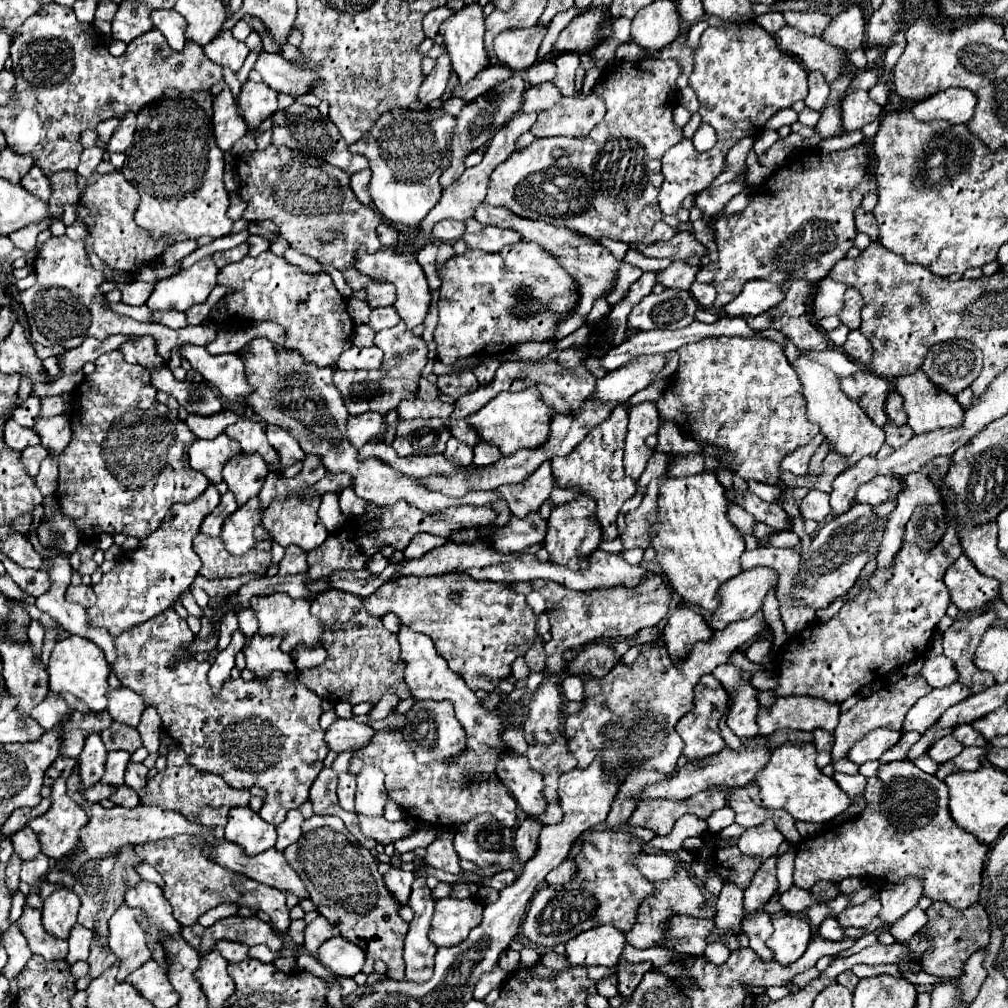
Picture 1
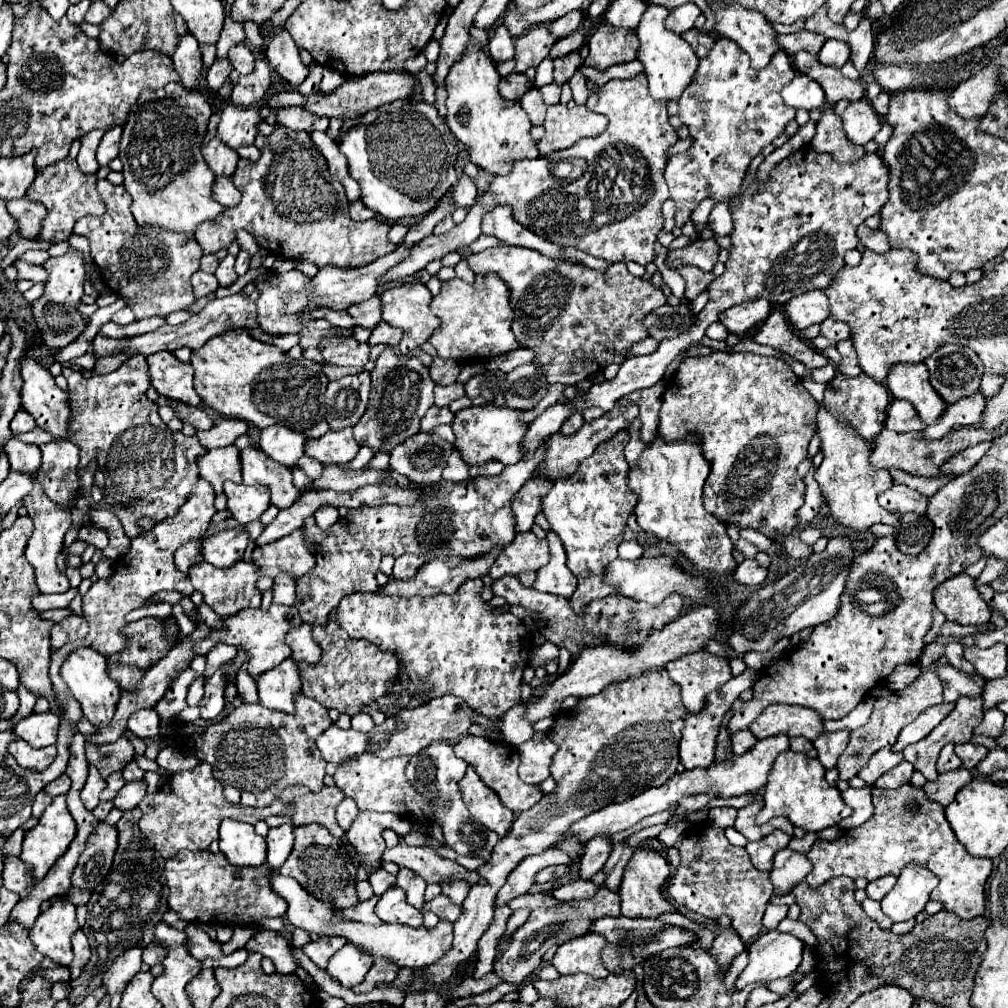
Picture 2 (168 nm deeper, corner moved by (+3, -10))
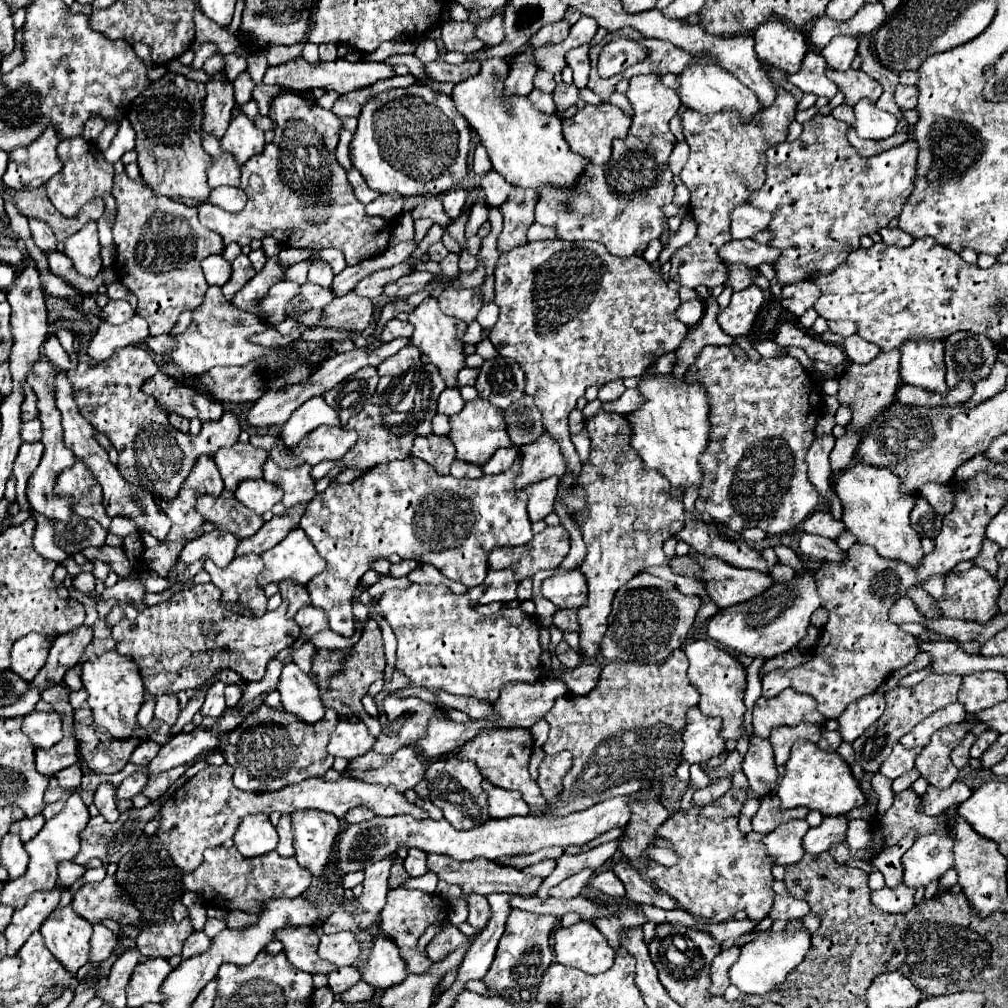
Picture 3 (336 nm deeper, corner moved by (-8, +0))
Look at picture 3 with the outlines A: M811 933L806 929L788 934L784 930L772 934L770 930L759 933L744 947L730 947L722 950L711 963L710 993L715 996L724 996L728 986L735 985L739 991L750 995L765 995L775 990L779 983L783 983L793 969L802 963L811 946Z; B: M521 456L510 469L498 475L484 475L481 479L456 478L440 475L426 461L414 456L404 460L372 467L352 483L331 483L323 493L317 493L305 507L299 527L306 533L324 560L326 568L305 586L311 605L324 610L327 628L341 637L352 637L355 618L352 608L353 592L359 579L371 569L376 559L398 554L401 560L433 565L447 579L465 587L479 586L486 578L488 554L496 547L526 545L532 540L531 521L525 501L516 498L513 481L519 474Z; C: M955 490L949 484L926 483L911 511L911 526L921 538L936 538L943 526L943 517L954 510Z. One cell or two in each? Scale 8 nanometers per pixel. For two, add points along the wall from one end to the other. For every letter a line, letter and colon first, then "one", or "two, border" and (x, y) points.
A: two, border (741, 948), (738, 956), (728, 969), (727, 974), (731, 983)
B: one
C: two, border (918, 496), (921, 496), (942, 518)

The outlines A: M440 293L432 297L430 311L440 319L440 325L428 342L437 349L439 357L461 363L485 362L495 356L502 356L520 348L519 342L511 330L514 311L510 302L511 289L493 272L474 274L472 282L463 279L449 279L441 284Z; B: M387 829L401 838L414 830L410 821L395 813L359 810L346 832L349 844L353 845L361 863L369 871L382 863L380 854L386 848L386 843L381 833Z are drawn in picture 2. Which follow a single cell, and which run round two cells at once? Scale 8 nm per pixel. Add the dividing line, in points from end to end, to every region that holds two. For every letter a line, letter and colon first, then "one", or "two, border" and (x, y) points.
A: one
B: one

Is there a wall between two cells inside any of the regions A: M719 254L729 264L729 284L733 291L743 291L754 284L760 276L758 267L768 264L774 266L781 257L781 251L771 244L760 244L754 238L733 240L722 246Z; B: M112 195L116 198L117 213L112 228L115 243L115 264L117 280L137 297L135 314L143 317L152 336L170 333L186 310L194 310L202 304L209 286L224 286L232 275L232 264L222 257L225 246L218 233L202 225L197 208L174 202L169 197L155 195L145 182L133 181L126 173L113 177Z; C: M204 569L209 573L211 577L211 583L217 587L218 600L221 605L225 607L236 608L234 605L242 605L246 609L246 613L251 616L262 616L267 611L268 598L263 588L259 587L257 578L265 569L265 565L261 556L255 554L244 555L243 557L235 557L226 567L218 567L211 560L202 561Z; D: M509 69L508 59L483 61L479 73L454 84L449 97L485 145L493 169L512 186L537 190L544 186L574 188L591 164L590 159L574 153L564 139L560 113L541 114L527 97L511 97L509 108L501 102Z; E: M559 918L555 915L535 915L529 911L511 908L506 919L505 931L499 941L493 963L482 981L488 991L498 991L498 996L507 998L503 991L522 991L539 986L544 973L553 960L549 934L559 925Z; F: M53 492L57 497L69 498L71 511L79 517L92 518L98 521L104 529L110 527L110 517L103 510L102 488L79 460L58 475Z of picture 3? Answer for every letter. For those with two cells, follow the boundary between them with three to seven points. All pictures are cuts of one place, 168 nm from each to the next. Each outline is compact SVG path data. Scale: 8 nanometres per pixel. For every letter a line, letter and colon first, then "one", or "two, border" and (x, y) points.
A: two, border (729, 264), (742, 262), (756, 268)
B: two, border (221, 254), (211, 254), (200, 263), (205, 281), (209, 285)
C: one
D: one
E: one
F: one

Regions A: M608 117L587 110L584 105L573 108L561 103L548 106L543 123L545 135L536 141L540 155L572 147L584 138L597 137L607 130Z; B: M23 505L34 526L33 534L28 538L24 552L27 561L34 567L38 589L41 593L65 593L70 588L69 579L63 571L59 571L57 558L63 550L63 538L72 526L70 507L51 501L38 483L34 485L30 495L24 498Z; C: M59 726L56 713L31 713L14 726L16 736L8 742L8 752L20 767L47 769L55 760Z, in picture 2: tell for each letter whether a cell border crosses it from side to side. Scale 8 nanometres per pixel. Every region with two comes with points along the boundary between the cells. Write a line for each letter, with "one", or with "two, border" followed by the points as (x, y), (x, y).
A: one
B: one
C: two, border (16, 736), (36, 747), (55, 745)

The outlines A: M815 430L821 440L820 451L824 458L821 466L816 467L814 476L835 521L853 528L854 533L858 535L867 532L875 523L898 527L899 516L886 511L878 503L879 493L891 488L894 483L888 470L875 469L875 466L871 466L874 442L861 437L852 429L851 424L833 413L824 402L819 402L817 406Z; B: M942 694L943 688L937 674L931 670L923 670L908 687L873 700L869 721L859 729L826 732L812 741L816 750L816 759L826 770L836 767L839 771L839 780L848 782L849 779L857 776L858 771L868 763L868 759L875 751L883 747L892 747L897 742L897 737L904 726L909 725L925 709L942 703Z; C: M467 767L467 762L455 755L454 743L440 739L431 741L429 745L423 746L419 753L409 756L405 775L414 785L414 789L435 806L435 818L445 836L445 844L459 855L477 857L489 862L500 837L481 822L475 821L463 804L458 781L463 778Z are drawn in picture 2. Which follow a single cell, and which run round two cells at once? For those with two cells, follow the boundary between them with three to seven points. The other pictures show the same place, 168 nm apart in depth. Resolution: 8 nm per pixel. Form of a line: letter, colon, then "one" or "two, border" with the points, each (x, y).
A: one
B: two, border (850, 731), (846, 746), (835, 763), (836, 766)
C: one

